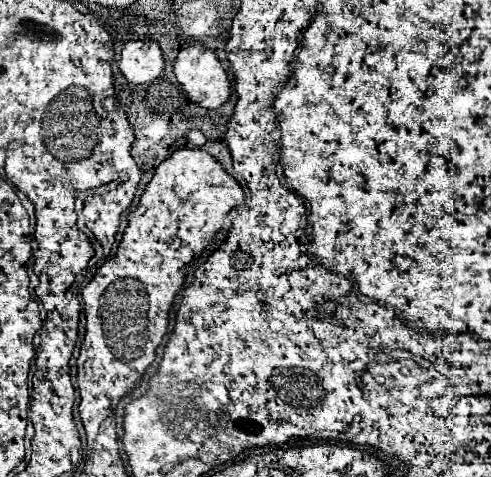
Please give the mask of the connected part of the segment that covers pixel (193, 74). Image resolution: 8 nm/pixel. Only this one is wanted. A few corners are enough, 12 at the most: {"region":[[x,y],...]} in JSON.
{"region":[[201,42],[179,52],[175,76],[193,102],[219,108],[231,80]]}

